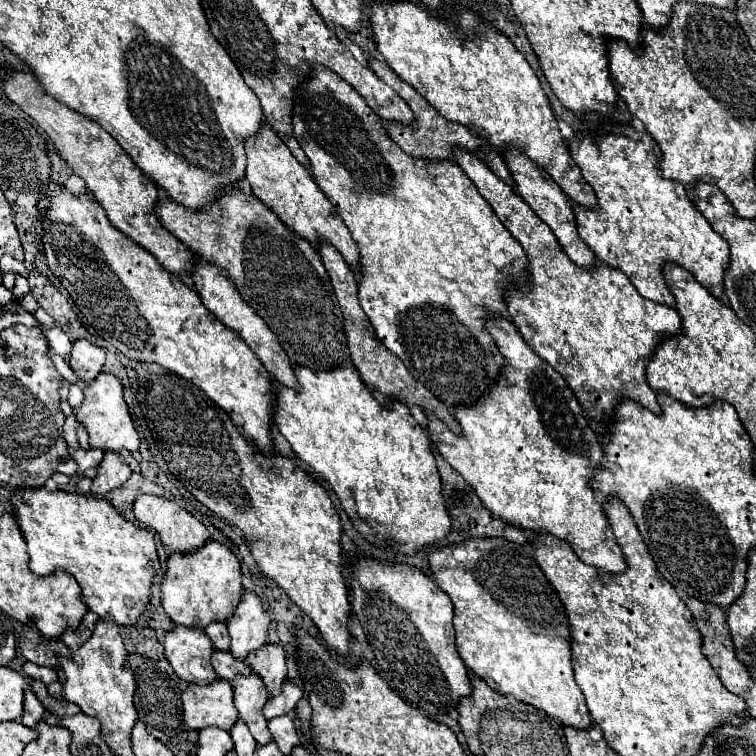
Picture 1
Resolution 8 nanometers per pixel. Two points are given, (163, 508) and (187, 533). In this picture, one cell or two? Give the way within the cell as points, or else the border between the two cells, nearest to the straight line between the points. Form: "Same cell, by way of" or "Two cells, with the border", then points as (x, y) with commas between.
Same cell, by way of (177, 530)

